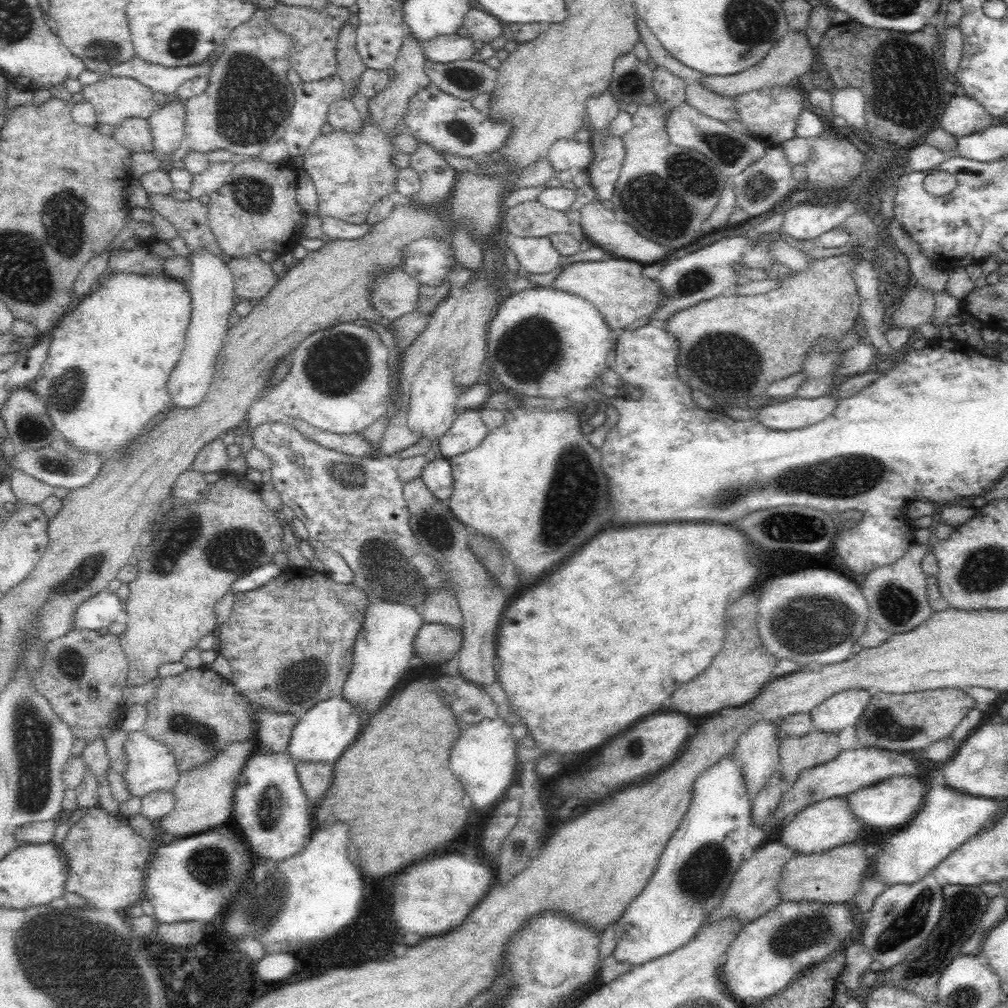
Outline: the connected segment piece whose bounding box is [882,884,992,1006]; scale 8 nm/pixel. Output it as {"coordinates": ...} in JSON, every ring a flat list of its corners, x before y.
{"coordinates":[[942,884,942,914,938,918,938,924,934,928,934,934,924,940,924,944,914,950,904,962,898,966,882,972,886,982,892,982,894,986,900,986,904,990,912,990,920,994,930,1006,938,1002,938,982,944,974,944,970,950,966,950,962,962,954,964,942,972,934,978,932,982,924,982,916,986,914,990,906,990,896,982,892,980,886,954,886,954,884]]}

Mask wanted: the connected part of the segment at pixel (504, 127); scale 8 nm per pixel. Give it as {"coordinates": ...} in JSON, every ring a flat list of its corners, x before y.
{"coordinates":[[424,88,418,96,410,100,406,126,418,142,430,144,440,158,442,154,456,154,466,158,488,156,508,140,512,128,504,122,492,122,486,114,476,112,472,106,474,102,458,102,456,98,446,96,438,88]]}

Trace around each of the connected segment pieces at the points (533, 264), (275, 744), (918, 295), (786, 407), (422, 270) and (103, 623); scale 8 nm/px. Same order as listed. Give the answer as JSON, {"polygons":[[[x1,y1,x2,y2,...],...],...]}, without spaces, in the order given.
{"polygons":[[[500,230,500,236,508,240,508,246,514,250,516,258,520,260,522,270,530,274,548,274,562,262,560,252,550,244,546,236,520,238,506,230]],[[256,708,256,720,260,720,260,734,258,738,258,752,260,754,276,754,286,752,290,736,294,726,298,724,298,718,294,714,268,714,264,708]],[[910,284,904,290,902,304,894,314,890,328,906,328,916,332,920,324,934,322,934,312,936,312,936,294,932,290,920,288,918,284]],[[820,396,820,398,788,398,782,404,772,404,762,408,760,420,772,430,802,430,816,422,826,420,838,406,838,398]],[[414,240,404,250,404,264,402,270,406,274,416,274,420,284,438,286,446,280,448,266,454,258,454,250,448,242,442,240]],[[102,590,94,598,82,602,74,614,74,630,102,630,118,620,118,616,126,612,126,604,122,604,118,592]]]}

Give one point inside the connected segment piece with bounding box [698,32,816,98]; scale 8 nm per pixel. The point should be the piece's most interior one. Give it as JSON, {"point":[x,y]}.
{"point":[791,58]}

